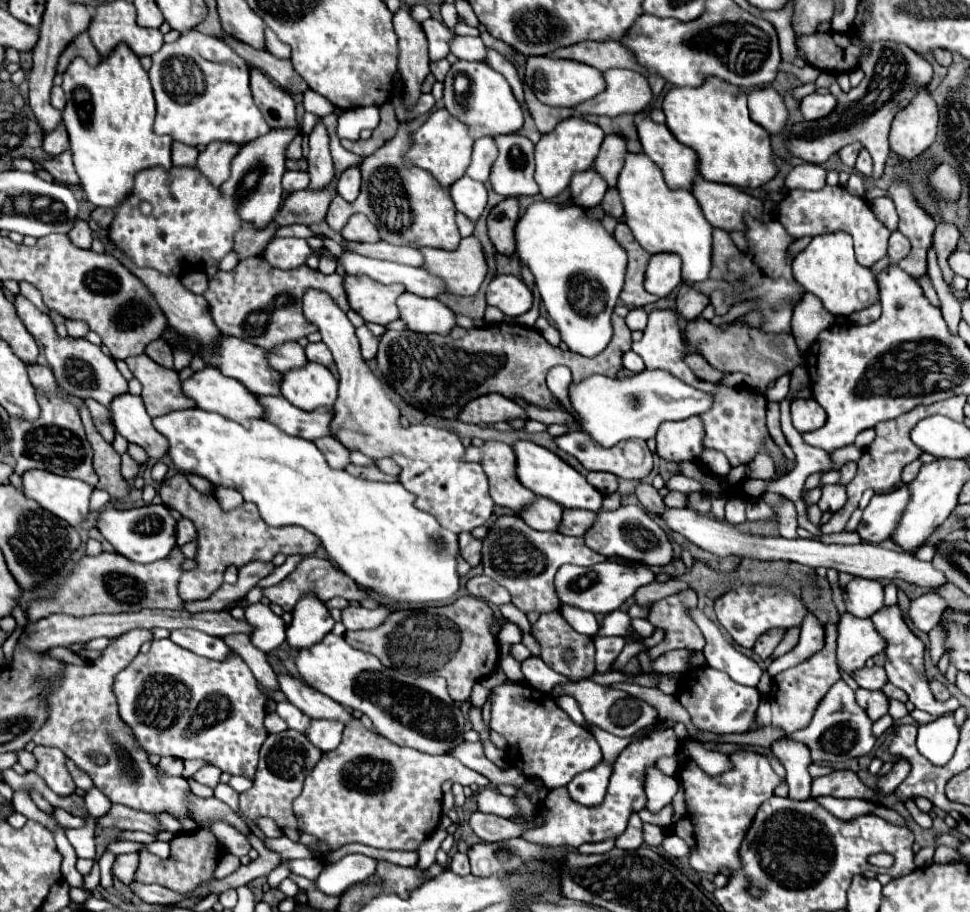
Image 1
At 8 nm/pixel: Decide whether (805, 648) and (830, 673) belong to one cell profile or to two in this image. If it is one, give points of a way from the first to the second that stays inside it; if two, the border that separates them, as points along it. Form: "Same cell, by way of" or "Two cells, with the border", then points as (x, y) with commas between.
Two cells, with the border (772, 677), (788, 668), (793, 668), (805, 662), (814, 654), (820, 652), (825, 646), (824, 626)

